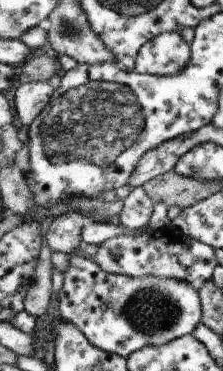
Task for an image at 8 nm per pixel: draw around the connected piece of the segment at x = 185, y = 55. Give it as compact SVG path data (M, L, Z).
M178 31L166 32L147 41L136 60L136 70L169 76L183 72L192 60L192 46Z

